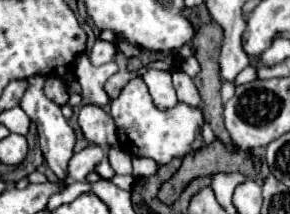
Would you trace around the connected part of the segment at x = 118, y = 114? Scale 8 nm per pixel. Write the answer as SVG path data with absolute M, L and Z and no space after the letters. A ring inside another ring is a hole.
M141 78L131 80L123 88L123 94L119 94L119 98L111 100L111 116L117 124L117 138L119 138L121 148L133 156L153 158L161 166L167 164L175 156L183 158L187 152L193 152L203 146L201 110L181 104L181 102L173 110L165 110L165 112L157 110L153 106L147 86Z

